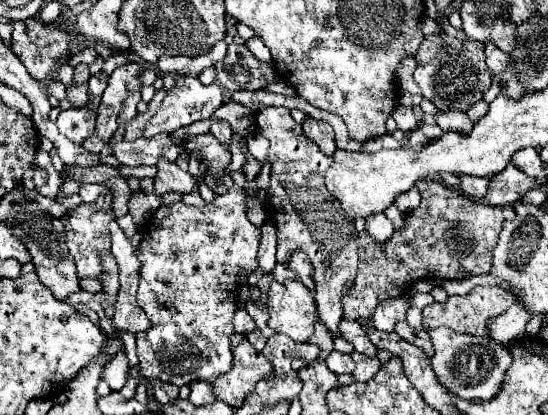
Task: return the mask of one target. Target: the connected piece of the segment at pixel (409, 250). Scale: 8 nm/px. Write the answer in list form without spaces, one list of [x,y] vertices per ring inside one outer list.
[[[419,181],[421,203],[405,215],[405,225],[385,243],[377,243],[367,231],[357,237],[359,273],[353,287],[343,297],[345,319],[371,319],[377,303],[387,297],[403,295],[423,279],[457,279],[465,273],[487,273],[491,267],[491,251],[497,243],[501,225],[515,217],[511,205],[487,205],[463,197],[455,189],[435,181]]]

